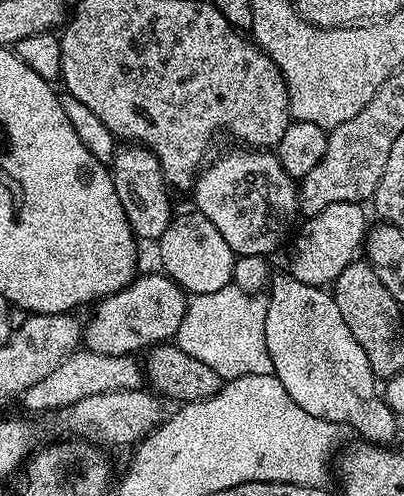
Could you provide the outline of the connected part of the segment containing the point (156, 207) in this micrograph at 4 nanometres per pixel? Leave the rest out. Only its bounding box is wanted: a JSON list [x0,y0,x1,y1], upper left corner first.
[111,144,175,239]

